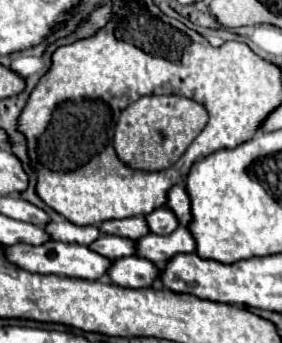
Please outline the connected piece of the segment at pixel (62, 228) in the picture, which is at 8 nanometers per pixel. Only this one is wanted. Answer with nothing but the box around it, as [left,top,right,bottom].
[43,211,99,245]

